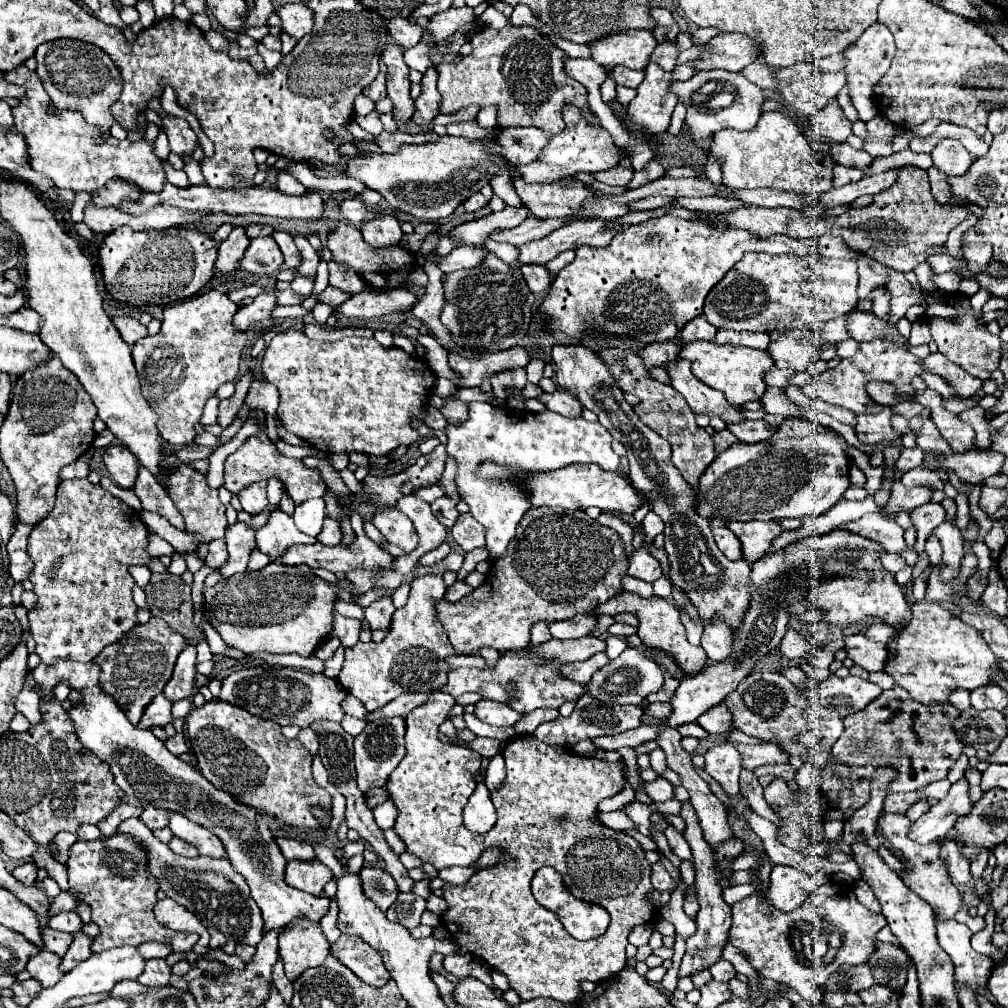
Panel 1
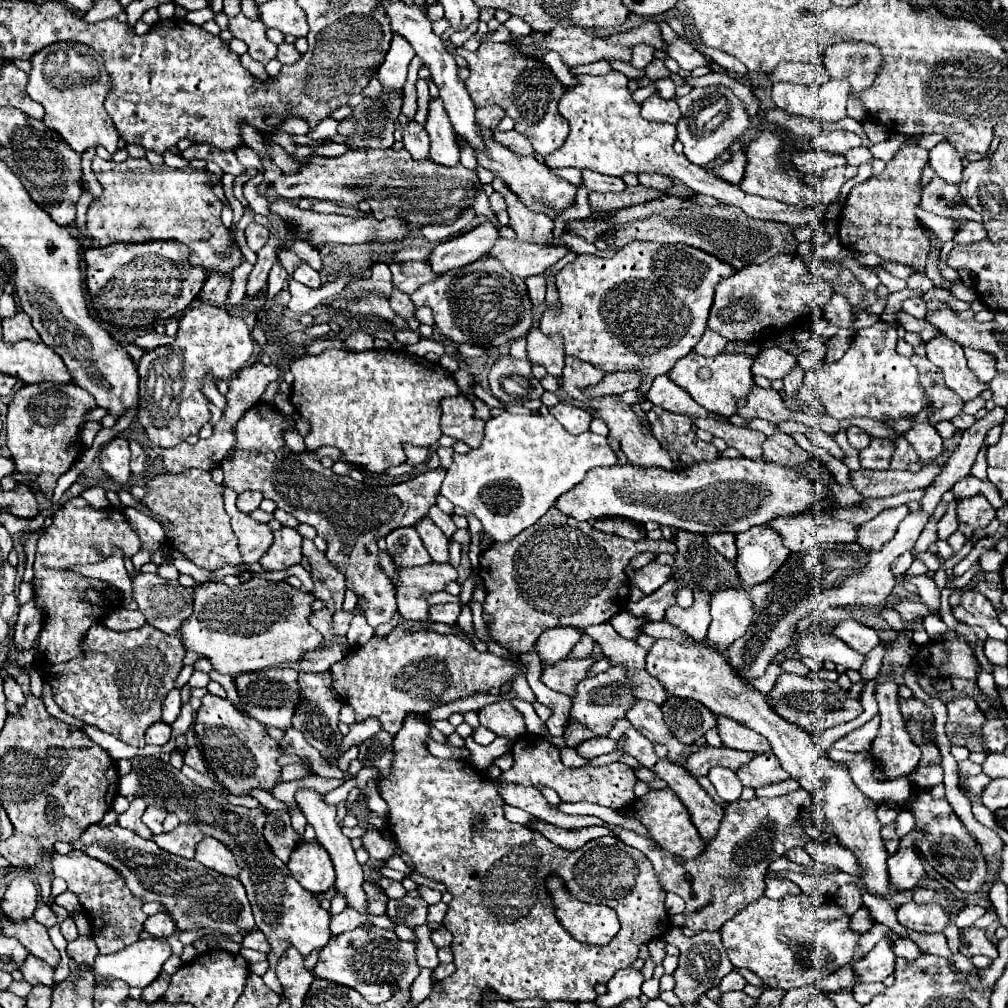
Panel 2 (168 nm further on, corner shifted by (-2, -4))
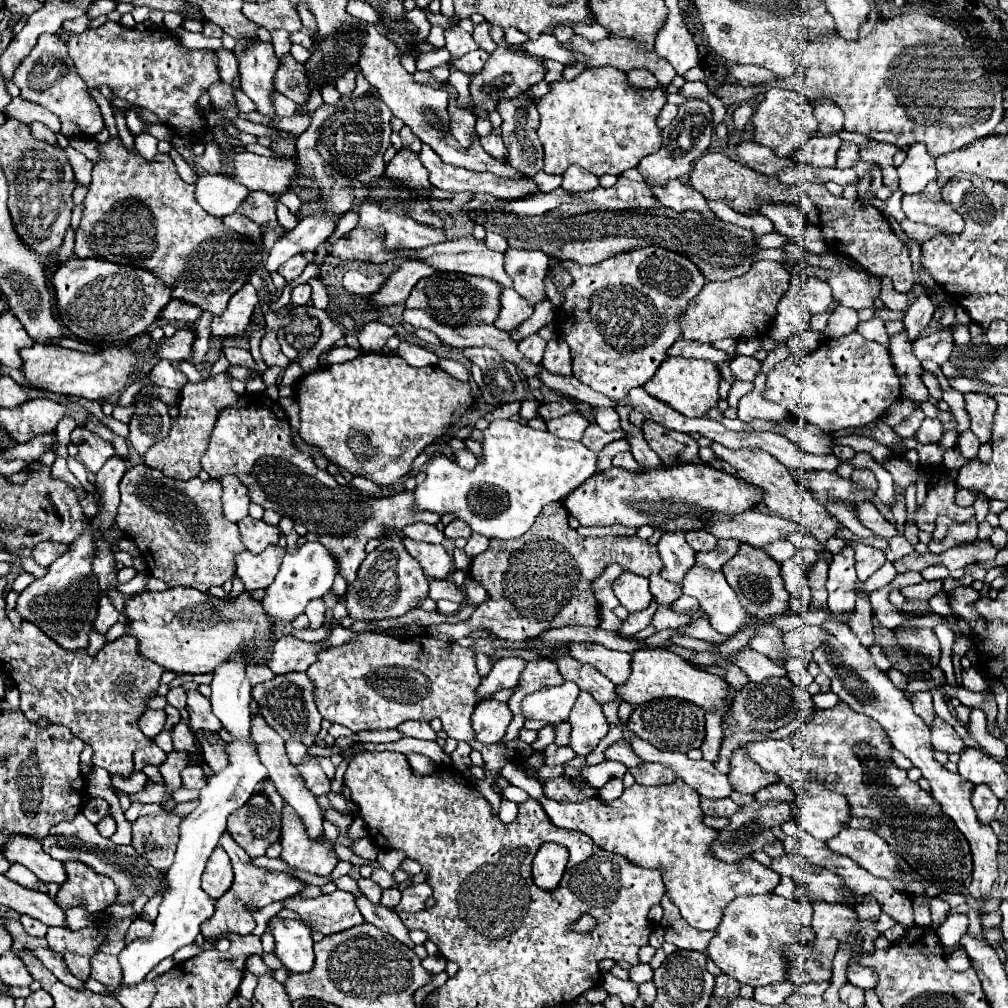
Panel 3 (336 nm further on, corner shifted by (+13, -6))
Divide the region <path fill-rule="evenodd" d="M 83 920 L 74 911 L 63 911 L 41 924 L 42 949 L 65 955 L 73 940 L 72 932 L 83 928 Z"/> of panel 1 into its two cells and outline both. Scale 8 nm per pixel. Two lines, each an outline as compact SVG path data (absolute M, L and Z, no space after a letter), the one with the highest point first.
M63 911L55 916L50 917L49 921L44 922L55 930L61 930L63 932L72 933L82 930L83 920L79 917L79 914L74 911Z
M45 923L41 924L42 949L48 952L55 952L60 957L65 955L73 940L72 933L55 930Z

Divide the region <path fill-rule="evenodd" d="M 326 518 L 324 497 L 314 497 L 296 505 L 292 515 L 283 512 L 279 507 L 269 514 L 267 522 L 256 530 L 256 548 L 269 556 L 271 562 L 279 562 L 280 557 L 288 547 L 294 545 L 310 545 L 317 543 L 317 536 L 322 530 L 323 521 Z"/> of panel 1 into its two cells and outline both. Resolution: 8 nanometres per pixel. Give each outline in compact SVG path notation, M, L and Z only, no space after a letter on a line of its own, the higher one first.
M314 497L296 505L292 517L299 531L317 537L326 518L324 497Z
M279 507L269 514L267 522L256 530L256 548L269 556L271 562L279 562L288 547L294 545L316 544L317 538L309 536L297 528L292 515L283 512Z

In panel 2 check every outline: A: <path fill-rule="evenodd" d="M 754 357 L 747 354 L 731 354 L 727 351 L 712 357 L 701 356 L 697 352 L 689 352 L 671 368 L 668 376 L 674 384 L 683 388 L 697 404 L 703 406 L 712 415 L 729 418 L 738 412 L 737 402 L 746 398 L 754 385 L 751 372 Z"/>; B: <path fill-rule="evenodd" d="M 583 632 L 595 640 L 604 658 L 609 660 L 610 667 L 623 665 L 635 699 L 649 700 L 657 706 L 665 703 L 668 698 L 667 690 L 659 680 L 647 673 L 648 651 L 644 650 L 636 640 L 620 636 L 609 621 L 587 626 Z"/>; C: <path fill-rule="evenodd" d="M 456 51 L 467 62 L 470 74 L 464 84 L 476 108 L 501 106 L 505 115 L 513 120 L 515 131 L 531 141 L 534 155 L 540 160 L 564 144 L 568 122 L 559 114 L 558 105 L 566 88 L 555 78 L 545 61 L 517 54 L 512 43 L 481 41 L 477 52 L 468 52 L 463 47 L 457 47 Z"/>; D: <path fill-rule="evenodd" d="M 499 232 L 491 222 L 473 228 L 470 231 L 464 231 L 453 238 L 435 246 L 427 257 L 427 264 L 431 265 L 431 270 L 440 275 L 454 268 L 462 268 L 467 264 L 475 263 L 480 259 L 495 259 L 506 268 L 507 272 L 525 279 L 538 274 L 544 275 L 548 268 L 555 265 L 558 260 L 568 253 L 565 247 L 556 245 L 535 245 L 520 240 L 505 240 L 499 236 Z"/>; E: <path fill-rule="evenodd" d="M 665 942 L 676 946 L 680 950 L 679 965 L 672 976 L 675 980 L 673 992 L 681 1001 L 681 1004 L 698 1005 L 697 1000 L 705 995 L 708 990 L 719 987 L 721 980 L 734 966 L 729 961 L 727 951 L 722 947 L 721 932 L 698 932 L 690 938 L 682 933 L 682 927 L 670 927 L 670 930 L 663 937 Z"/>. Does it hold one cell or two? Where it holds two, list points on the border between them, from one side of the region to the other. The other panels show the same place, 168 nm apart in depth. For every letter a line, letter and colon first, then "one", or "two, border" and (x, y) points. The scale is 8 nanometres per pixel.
A: one
B: one
C: one
D: two, border (499, 236), (491, 247), (482, 258)
E: one

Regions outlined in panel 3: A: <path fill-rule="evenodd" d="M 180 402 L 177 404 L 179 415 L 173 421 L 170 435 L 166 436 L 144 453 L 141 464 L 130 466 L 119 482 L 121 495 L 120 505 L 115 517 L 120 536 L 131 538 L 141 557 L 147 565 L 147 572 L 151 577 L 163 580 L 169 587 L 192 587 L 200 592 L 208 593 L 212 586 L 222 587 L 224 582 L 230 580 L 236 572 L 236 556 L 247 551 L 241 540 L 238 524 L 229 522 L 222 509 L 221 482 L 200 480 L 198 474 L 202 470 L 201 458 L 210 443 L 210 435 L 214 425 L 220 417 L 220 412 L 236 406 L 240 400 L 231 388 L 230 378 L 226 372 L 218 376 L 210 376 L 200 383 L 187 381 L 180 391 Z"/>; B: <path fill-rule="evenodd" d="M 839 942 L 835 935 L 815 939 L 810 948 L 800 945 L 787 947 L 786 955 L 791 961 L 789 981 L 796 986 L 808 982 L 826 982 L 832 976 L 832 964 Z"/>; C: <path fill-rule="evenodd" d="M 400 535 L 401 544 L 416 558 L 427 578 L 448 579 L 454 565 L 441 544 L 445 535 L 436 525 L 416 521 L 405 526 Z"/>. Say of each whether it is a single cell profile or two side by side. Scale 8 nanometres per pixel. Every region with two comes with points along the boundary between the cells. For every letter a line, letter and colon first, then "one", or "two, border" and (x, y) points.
A: two, border (143, 462), (145, 465), (158, 469), (162, 473), (176, 479), (196, 477)
B: one
C: two, border (401, 536), (406, 535), (420, 541), (440, 544)

